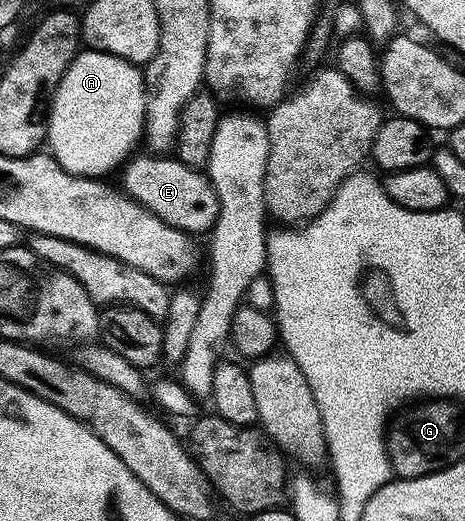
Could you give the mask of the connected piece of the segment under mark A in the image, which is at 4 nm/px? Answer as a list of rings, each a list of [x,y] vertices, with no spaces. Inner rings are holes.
[[[96,49],[82,50],[76,56],[74,62],[71,63],[71,66],[67,68],[62,82],[56,87],[55,94],[52,96],[52,105],[49,108],[48,116],[48,139],[46,141],[52,157],[58,161],[64,170],[75,176],[91,178],[107,177],[106,174],[114,169],[117,171],[131,157],[131,154],[135,151],[133,149],[134,144],[138,138],[141,139],[143,137],[146,104],[147,88],[144,84],[143,71],[137,65],[129,63],[128,60],[120,59],[116,55],[99,52]]]

